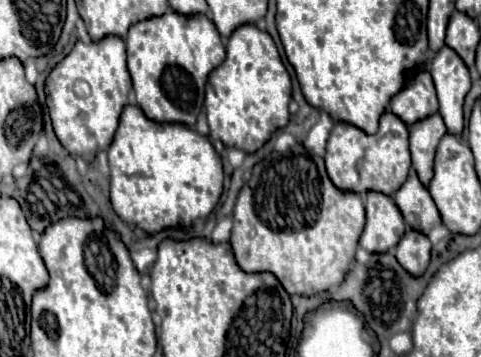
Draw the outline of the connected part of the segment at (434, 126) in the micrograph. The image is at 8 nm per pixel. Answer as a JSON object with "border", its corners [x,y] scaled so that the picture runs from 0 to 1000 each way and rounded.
{"border":[[[913,319],[888,325],[850,353],[850,398],[854,398],[854,443],[859,476],[871,487],[871,504],[888,521],[900,499],[900,443],[913,392],[925,381],[929,353]]]}

